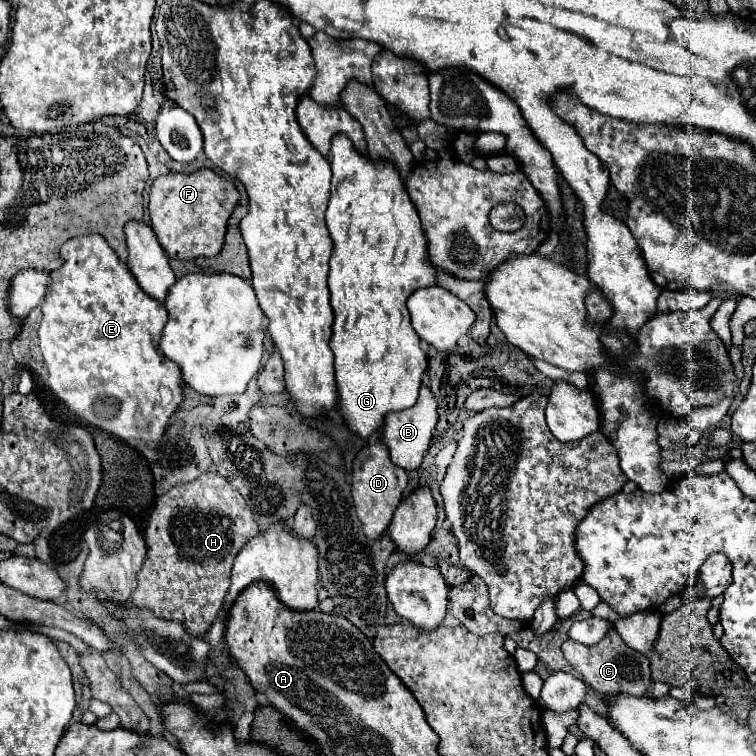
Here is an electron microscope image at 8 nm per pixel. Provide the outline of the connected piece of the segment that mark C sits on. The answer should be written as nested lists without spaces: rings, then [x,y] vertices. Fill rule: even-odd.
[[[613,627],[607,631],[607,635],[599,643],[595,643],[591,647],[567,639],[561,645],[561,649],[563,649],[565,659],[583,677],[583,681],[589,683],[603,697],[621,695],[621,693],[641,697],[641,695],[647,693],[647,689],[651,685],[651,671],[649,671],[647,657],[633,651],[633,649],[629,649],[627,645],[623,645],[623,641],[617,639],[617,631]]]

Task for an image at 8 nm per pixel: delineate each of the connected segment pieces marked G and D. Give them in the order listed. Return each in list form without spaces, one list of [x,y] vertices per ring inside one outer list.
[[[335,135],[331,141],[329,149],[329,161],[331,161],[331,171],[333,171],[333,181],[331,181],[331,201],[327,209],[327,227],[333,239],[333,255],[331,255],[331,269],[329,269],[329,291],[331,291],[331,307],[335,311],[335,323],[333,323],[333,337],[331,337],[331,351],[335,353],[335,381],[339,389],[339,411],[345,417],[347,425],[351,431],[359,433],[363,439],[367,439],[371,433],[379,431],[383,427],[383,417],[389,411],[401,411],[411,407],[417,401],[419,387],[421,387],[421,377],[427,367],[427,355],[421,347],[421,339],[411,327],[411,317],[407,311],[407,299],[409,295],[419,289],[419,287],[431,287],[437,285],[437,269],[429,259],[427,253],[427,239],[421,229],[421,221],[417,215],[415,205],[411,203],[403,181],[399,181],[399,173],[395,173],[395,165],[387,165],[387,161],[371,161],[369,157],[361,155],[353,143],[349,141],[347,135]]]
[[[375,441],[357,453],[353,461],[351,487],[353,487],[355,511],[363,523],[363,531],[367,533],[367,537],[375,539],[389,527],[391,517],[401,503],[401,493],[407,487],[407,473],[391,461],[387,447],[381,441]]]

